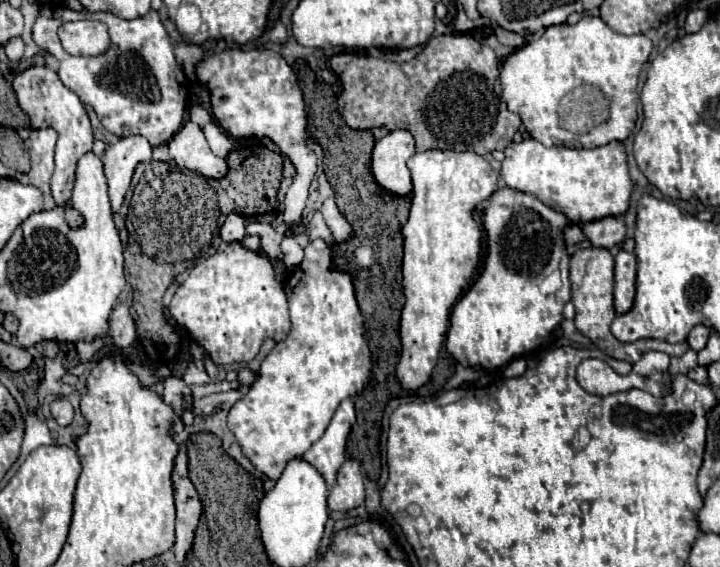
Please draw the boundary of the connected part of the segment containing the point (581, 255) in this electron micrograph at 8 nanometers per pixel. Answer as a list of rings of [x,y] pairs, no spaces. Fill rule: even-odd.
[[[579,248],[571,256],[571,302],[575,304],[575,326],[581,334],[591,338],[591,342],[597,344],[599,350],[603,350],[607,356],[613,356],[617,360],[625,360],[635,364],[643,352],[647,350],[661,350],[669,356],[683,356],[689,350],[687,342],[679,344],[669,344],[663,340],[651,340],[651,342],[633,342],[633,344],[623,344],[619,342],[609,326],[613,322],[615,308],[613,308],[613,256],[605,248]]]

